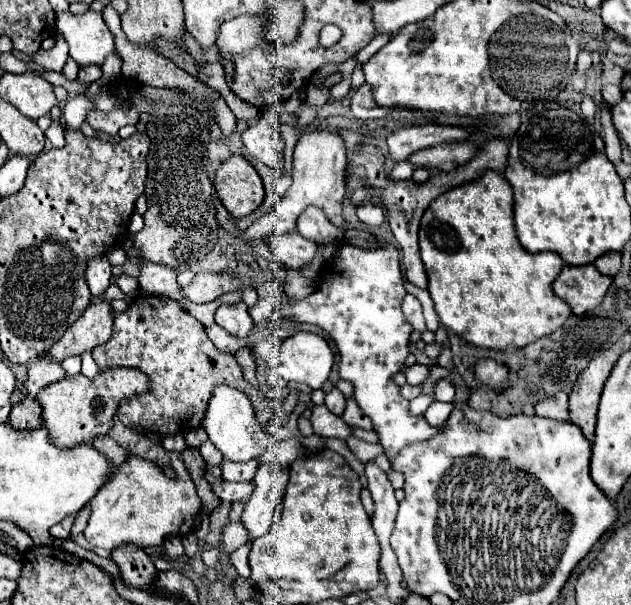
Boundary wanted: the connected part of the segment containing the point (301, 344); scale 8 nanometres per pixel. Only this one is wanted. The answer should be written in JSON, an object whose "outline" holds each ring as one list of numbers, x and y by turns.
{"outline":[[296,332,280,346,280,376,288,382,322,388,332,370,332,350,328,342,312,332]]}

